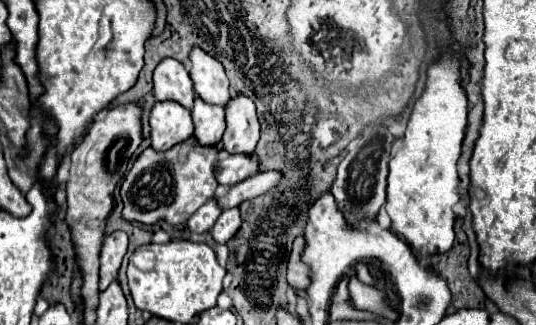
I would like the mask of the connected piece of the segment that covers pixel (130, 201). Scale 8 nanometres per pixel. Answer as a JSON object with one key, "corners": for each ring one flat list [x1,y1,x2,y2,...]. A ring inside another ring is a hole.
{"corners":[[189,136,167,152,153,150,151,146,145,148,121,184,121,200,125,206,123,218,149,226,159,220,165,220,167,224,185,224,189,216,193,216,197,208,215,194,219,146,221,144,201,146,195,136]]}

